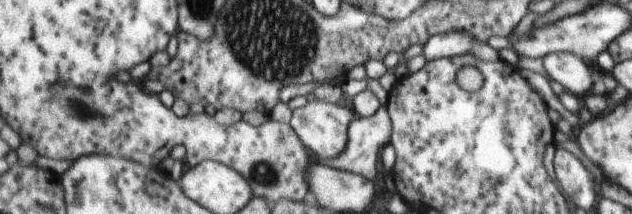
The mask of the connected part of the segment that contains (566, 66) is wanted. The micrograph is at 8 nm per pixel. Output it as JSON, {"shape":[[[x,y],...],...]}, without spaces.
{"shape":[[[551,53],[543,56],[541,60],[541,69],[544,69],[546,75],[549,75],[552,80],[562,85],[564,91],[570,92],[578,100],[589,92],[595,75],[591,72],[591,69],[588,68],[586,62],[581,60],[578,56],[569,53]]]}

